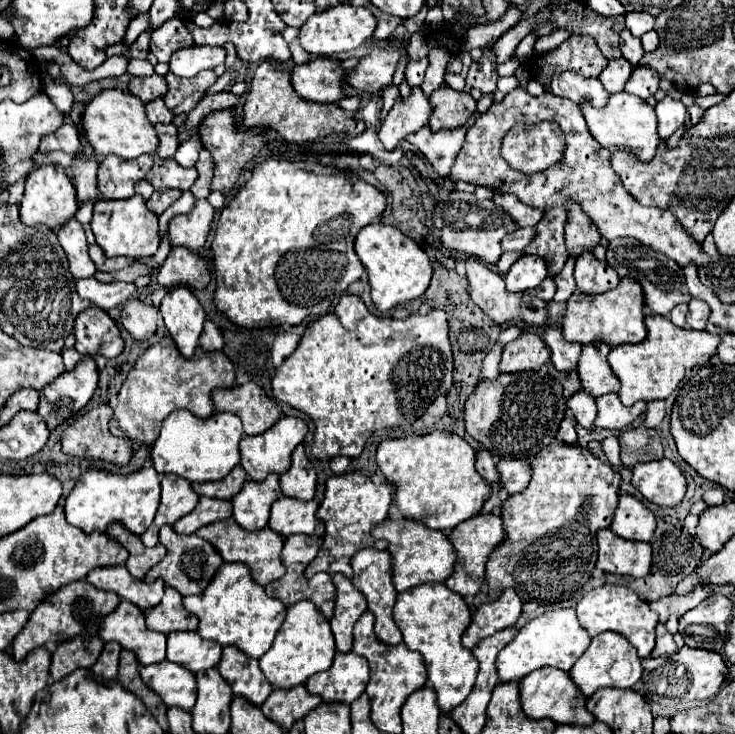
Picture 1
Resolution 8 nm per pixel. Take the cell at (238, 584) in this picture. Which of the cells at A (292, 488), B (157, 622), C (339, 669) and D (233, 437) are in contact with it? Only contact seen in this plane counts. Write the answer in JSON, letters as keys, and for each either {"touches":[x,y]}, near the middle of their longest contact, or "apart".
{"A":"apart","B":{"touches":[190,613]},"C":"apart","D":"apart"}

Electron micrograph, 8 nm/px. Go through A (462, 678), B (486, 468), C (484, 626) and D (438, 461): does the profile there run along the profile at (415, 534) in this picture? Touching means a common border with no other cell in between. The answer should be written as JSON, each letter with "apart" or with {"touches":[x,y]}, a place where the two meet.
{"A":{"touches":[421,583]},"B":"apart","C":"apart","D":{"touches":[422,523]}}

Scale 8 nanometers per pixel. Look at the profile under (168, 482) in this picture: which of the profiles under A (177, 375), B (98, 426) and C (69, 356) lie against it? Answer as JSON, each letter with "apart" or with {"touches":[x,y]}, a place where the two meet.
{"A":"apart","B":"apart","C":"apart"}

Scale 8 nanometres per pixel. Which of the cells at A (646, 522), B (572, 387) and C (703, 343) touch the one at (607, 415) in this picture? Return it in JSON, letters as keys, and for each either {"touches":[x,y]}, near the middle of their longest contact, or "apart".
{"A":"apart","B":"apart","C":{"touches":[631,404]}}

